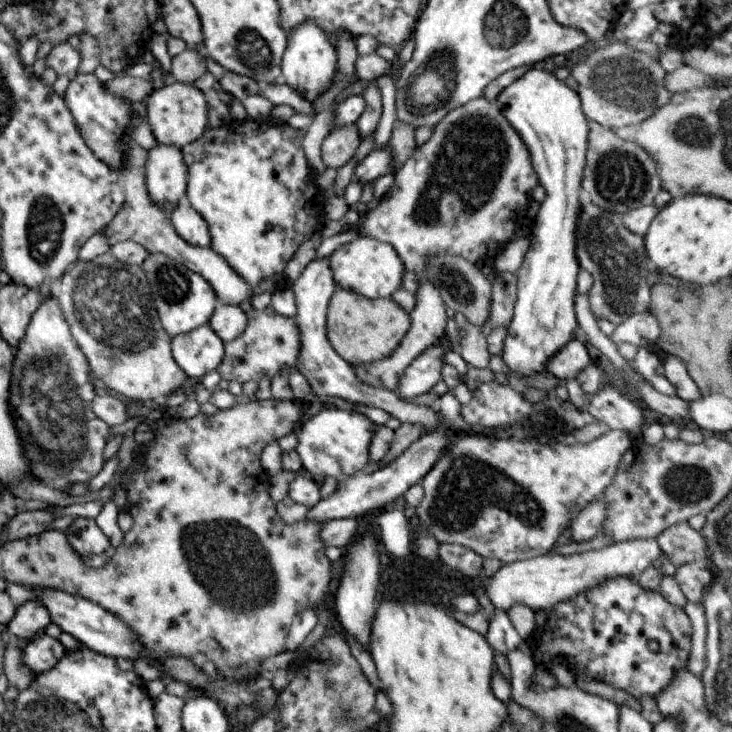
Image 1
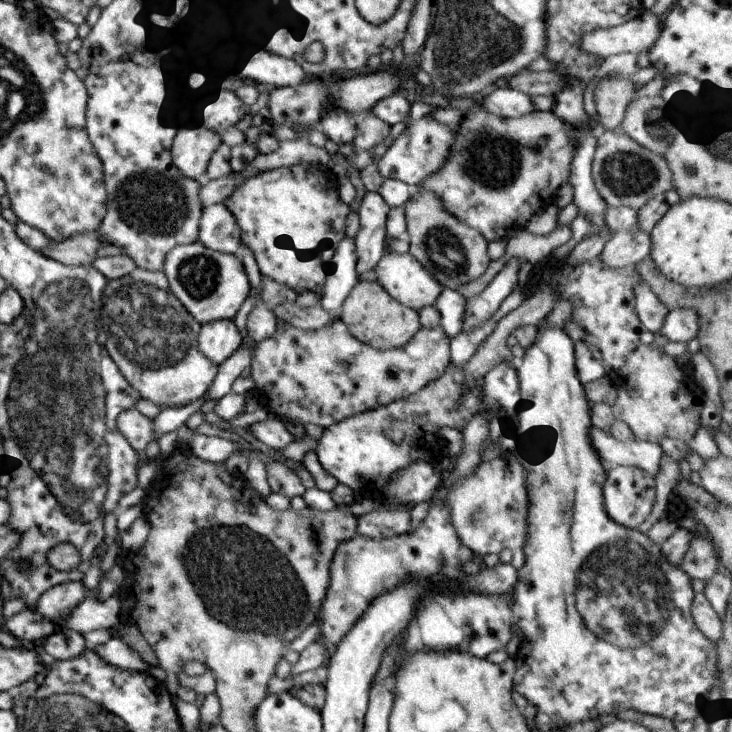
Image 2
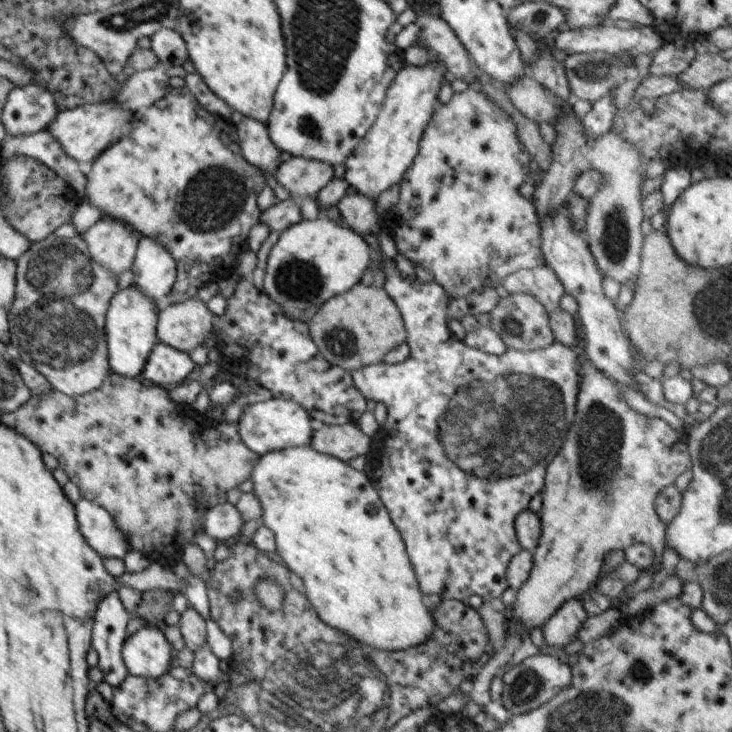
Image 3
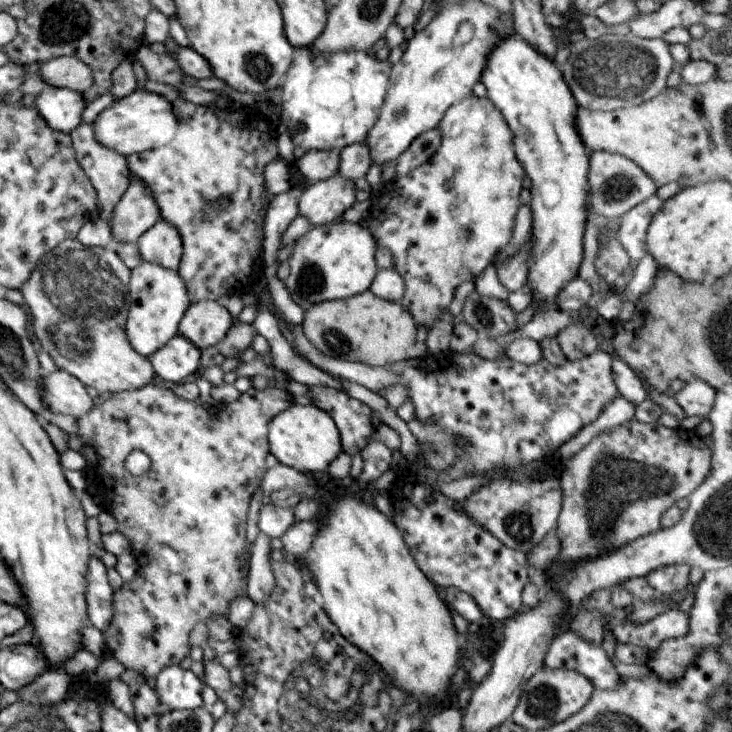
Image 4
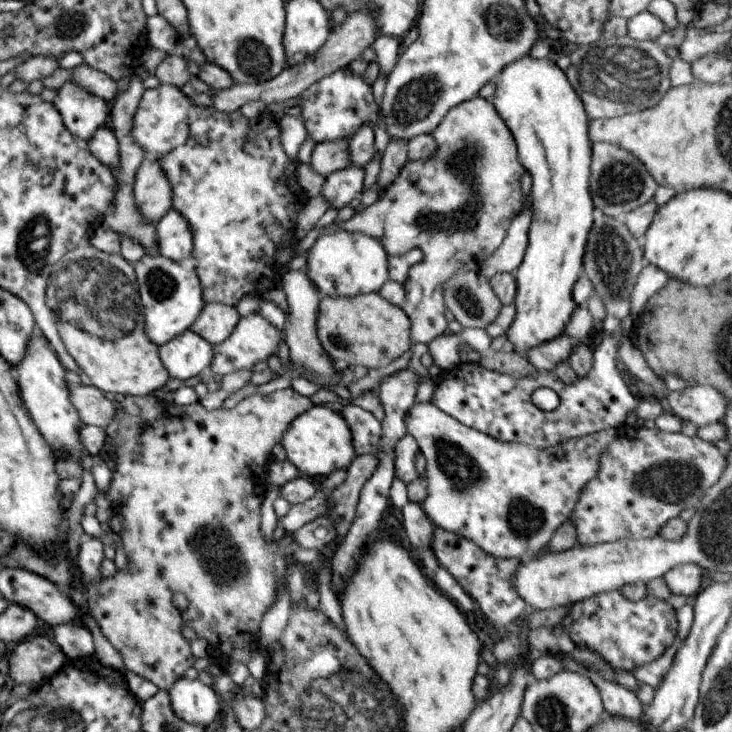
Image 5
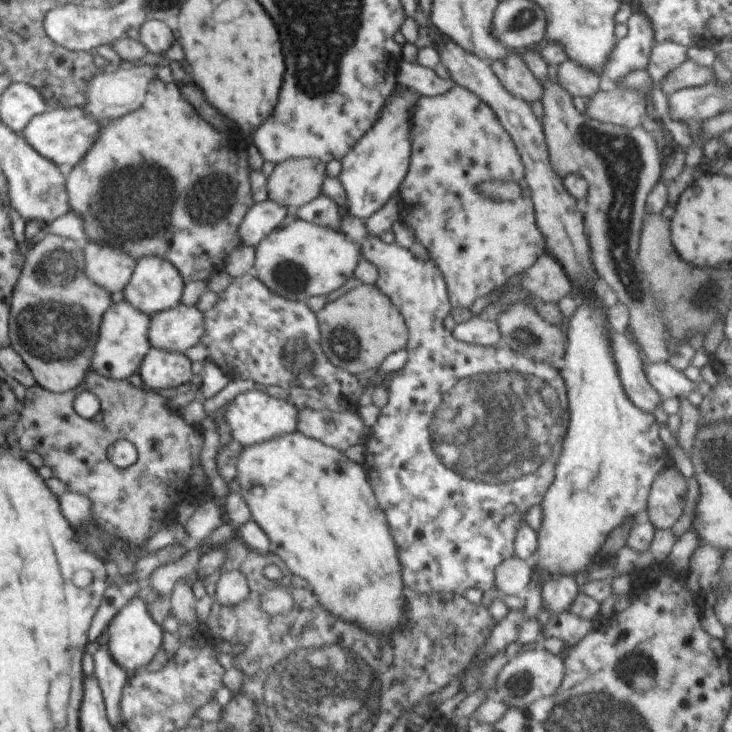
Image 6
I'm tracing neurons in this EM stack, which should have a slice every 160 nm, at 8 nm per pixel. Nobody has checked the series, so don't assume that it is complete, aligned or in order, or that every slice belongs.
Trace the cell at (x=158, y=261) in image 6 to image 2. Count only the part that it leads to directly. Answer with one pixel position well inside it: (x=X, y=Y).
(x=219, y=230)

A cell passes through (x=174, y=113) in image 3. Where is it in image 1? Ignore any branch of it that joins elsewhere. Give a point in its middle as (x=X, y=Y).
(x=251, y=181)

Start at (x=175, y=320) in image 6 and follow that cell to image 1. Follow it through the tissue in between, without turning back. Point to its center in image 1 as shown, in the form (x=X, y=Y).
(x=230, y=322)

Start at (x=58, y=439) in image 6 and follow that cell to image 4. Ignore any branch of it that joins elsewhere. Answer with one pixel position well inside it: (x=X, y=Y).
(x=186, y=521)

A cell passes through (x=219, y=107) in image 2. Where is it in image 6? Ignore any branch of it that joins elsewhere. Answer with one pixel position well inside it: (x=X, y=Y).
(x=63, y=135)

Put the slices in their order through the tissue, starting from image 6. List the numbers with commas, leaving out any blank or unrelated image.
6, 3, 4, 5, 1, 2

